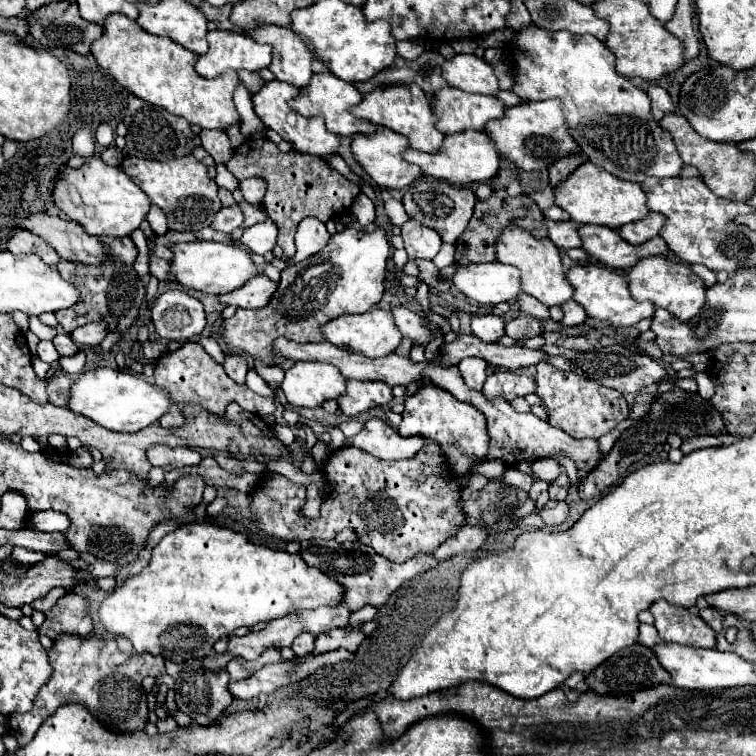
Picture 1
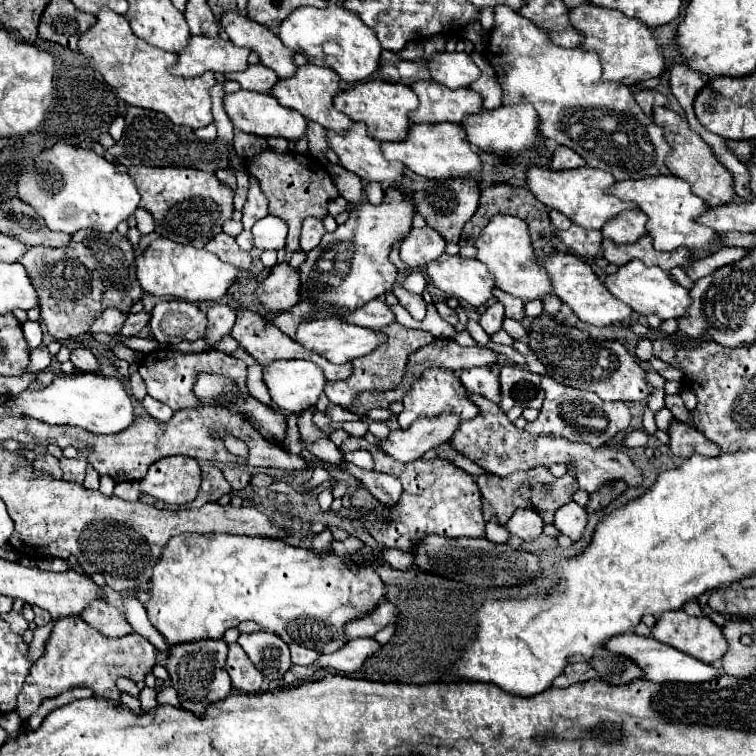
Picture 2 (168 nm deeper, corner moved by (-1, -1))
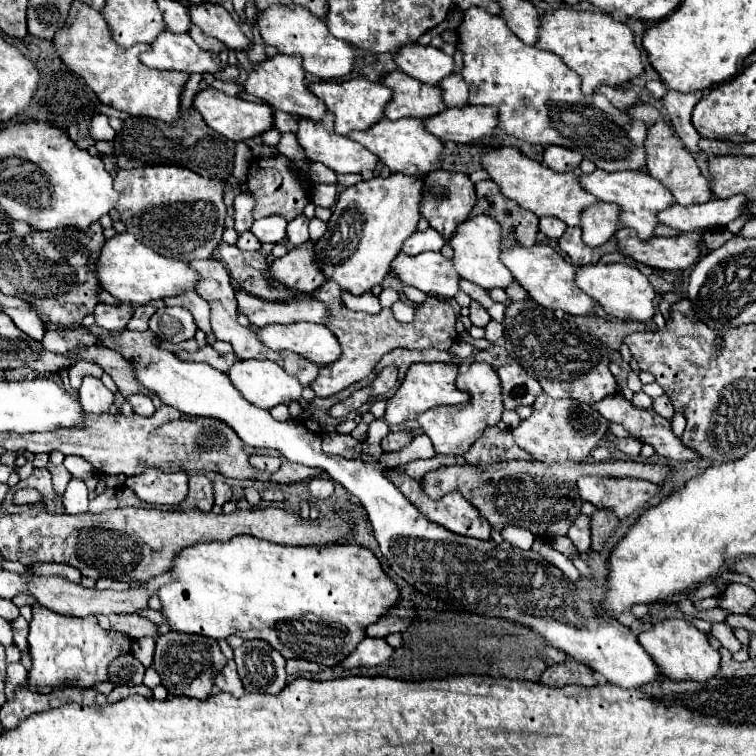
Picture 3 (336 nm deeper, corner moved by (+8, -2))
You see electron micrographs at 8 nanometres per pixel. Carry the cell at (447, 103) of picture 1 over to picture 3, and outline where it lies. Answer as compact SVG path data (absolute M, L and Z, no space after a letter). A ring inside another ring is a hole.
M393 71L385 75L381 83L393 89L393 101L385 107L387 119L401 119L401 117L427 119L447 109L439 87L415 81L403 71Z

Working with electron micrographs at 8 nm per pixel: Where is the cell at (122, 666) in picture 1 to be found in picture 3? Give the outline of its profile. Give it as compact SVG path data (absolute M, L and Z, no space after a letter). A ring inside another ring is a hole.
M33 605L33 621L31 621L31 631L29 631L29 649L33 657L33 667L29 669L29 679L27 679L27 689L31 691L41 691L41 689L57 689L57 687L79 687L79 689L89 689L99 681L109 681L109 665L115 657L123 655L129 651L131 639L123 633L113 633L113 631L103 631L97 623L95 617L65 617L59 613L53 613L49 609L41 609L41 605Z

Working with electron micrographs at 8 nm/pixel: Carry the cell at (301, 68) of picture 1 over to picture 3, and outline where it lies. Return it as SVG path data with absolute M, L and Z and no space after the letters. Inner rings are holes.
M203 1L189 7L191 21L209 37L219 39L233 51L243 51L249 47L249 39L241 31L239 23L225 11L219 3Z

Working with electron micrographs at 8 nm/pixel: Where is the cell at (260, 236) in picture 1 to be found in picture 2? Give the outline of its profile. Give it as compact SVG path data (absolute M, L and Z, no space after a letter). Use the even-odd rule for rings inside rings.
M266 216L266 218L262 218L254 224L252 234L254 234L254 246L256 248L260 248L260 250L280 250L286 244L288 226L280 218Z

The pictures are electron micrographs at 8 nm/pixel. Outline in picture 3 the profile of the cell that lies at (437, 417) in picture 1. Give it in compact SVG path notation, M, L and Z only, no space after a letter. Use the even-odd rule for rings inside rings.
M415 363L415 365L411 365L401 387L387 403L385 421L389 425L401 425L405 421L415 419L419 413L423 413L431 407L465 403L469 399L469 395L461 393L455 387L455 377L457 377L457 365L453 365L453 363Z

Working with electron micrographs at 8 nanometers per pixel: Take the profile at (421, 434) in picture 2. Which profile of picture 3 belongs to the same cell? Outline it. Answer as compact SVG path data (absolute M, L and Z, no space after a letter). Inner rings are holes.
M471 363L459 367L456 386L459 390L469 393L471 399L467 403L457 407L435 407L415 417L415 425L433 441L433 449L437 453L463 455L481 437L487 425L497 425L501 421L501 383L497 381L497 373L489 363Z

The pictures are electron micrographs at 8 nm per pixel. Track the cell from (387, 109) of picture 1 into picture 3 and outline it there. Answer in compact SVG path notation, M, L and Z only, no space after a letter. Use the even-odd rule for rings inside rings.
M361 77L349 79L343 83L313 83L309 89L327 105L327 109L335 115L335 131L347 137L351 131L365 131L373 127L377 121L385 117L385 107L393 97L393 91L375 81L363 81Z

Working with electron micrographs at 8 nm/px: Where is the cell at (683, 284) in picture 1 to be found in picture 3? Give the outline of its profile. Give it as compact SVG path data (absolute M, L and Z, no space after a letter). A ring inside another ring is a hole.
M595 263L581 267L575 275L577 287L581 287L589 297L593 297L611 317L623 321L647 321L655 315L655 297L657 291L649 283L649 277L643 275L637 267L627 263Z

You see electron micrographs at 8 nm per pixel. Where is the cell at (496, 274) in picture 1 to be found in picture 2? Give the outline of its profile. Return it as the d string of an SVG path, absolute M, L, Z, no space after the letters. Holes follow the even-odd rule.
M442 254L426 266L426 276L438 290L472 306L482 306L488 298L492 298L494 280L486 266L476 258Z

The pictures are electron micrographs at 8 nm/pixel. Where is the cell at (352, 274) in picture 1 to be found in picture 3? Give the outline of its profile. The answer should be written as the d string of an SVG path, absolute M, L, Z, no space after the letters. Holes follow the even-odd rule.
M393 173L387 179L373 177L369 181L361 181L341 191L337 205L333 207L333 215L327 223L327 231L315 243L315 263L323 271L325 279L335 281L343 291L351 295L363 295L369 293L375 285L381 285L385 275L391 271L391 263L399 255L403 241L417 229L417 221L421 217L417 213L419 199L421 199L421 181L417 177L405 177L401 173Z

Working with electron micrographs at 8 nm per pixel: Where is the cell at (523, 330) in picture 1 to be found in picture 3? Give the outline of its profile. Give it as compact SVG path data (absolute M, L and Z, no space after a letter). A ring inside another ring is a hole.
M489 321L489 325L485 327L485 331L487 331L485 339L491 341L491 343L495 343L495 341L499 341L503 337L503 325L497 323L497 321Z

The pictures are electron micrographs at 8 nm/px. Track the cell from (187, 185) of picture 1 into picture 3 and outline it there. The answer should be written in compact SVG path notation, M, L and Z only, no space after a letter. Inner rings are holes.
M153 165L129 171L119 169L115 175L115 189L121 193L121 199L115 209L121 213L121 221L127 225L127 231L157 253L181 261L209 259L223 233L223 191L226 182L237 187L241 185L240 180L232 175L225 181L205 179L175 165Z

